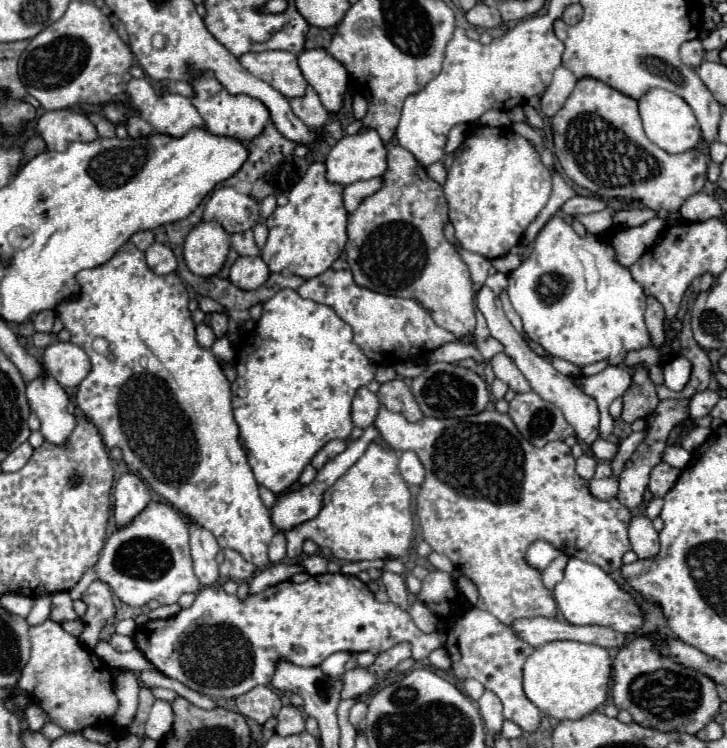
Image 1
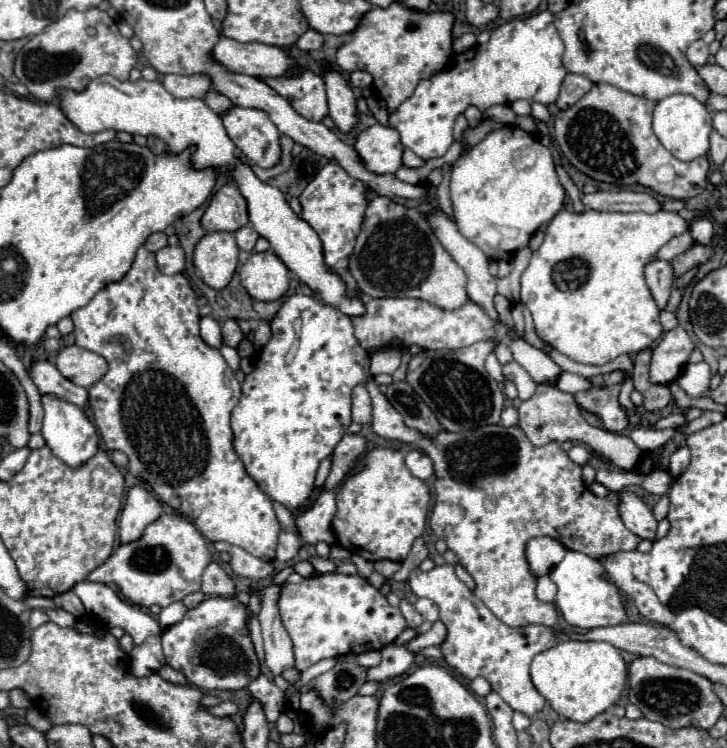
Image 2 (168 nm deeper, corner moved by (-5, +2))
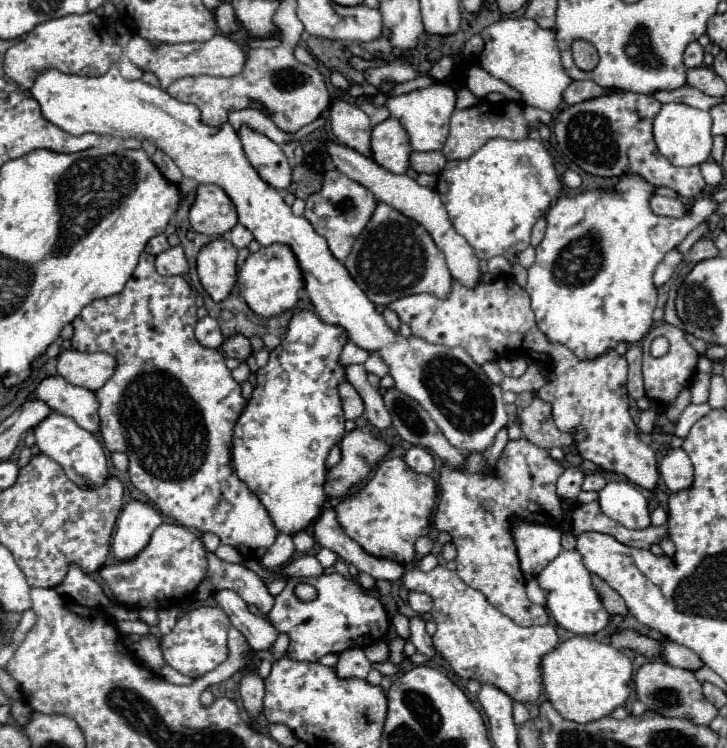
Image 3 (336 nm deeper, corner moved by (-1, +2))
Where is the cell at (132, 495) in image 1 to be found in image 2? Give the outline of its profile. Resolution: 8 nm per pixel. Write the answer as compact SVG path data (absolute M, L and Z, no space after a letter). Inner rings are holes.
M133 486L127 492L127 502L119 518L121 544L135 542L143 536L143 530L163 514L161 502L141 486Z

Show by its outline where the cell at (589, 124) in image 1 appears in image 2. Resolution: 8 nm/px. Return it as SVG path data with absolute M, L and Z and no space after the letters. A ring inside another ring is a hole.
M595 84L585 98L555 116L555 140L567 160L593 180L617 186L639 184L673 200L699 196L707 186L709 160L681 162L673 158L651 130L655 106L657 102L633 96L611 84Z

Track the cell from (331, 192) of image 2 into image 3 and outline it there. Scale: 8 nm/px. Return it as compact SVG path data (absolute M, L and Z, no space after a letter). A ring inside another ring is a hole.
M339 170L327 172L321 190L311 194L305 202L307 202L307 206L305 206L303 216L311 222L313 230L327 240L331 254L339 262L343 262L347 258L355 238L365 228L365 224L371 218L371 214L375 210L375 204L377 204L377 200L373 198L373 194L365 186L361 186L359 182L353 182L351 178L347 178Z

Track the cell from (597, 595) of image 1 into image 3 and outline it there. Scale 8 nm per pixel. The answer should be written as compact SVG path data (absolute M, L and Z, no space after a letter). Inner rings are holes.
M561 550L559 556L543 568L543 572L537 576L537 582L541 588L549 590L547 608L555 622L565 630L575 634L595 634L609 624L611 618L605 614L605 606L601 606L601 598L597 598L597 590L593 590L591 584L591 574L577 550Z

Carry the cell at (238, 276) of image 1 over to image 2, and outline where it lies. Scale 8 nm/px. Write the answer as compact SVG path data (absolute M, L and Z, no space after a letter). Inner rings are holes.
M273 252L251 254L251 258L243 264L239 276L241 284L253 300L273 302L279 300L289 290L287 266Z

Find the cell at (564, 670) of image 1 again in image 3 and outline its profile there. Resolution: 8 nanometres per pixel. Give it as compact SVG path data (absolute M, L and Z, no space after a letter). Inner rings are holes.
M573 636L541 658L541 680L543 680L547 700L565 720L571 720L577 724L599 720L603 716L609 716L617 706L623 706L631 692L631 674L633 674L631 660L623 652L619 652L617 648L605 642L589 640L585 636Z

